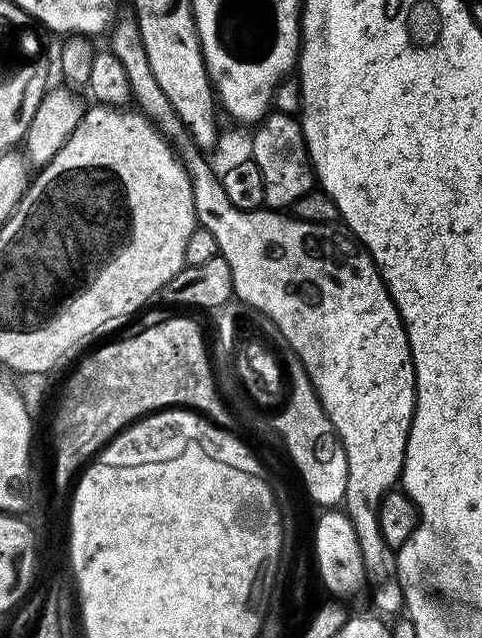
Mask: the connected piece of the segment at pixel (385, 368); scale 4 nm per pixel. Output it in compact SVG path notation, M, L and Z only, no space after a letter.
M120 16L109 30L110 51L113 55L117 55L117 59L121 59L121 64L125 67L125 75L129 75L134 104L158 125L172 146L183 145L181 160L191 177L195 220L202 228L213 231L213 239L217 239L220 254L232 269L234 296L242 304L256 309L270 319L273 328L281 331L281 335L305 367L315 393L319 396L321 407L329 423L333 423L335 434L339 436L339 442L343 445L347 456L345 512L353 523L353 531L357 531L357 543L361 543L361 559L365 563L369 594L371 593L371 601L376 609L374 612L384 618L391 616L394 618L402 614L405 609L403 588L399 582L399 558L396 550L391 549L389 543L385 541L379 516L383 501L386 500L388 493L400 484L403 475L405 447L409 439L411 420L415 414L415 368L407 332L401 315L389 295L387 284L379 274L379 268L375 266L370 253L346 228L336 227L331 223L322 225L305 223L297 220L294 215L284 215L282 212L268 211L266 208L241 211L233 207L233 203L229 203L223 190L222 180L211 170L210 163L203 158L206 156L193 144L181 119L177 119L169 99L165 99L157 79L153 79L149 59L145 59L145 47L141 43L139 24L136 23L134 16L122 17Z

